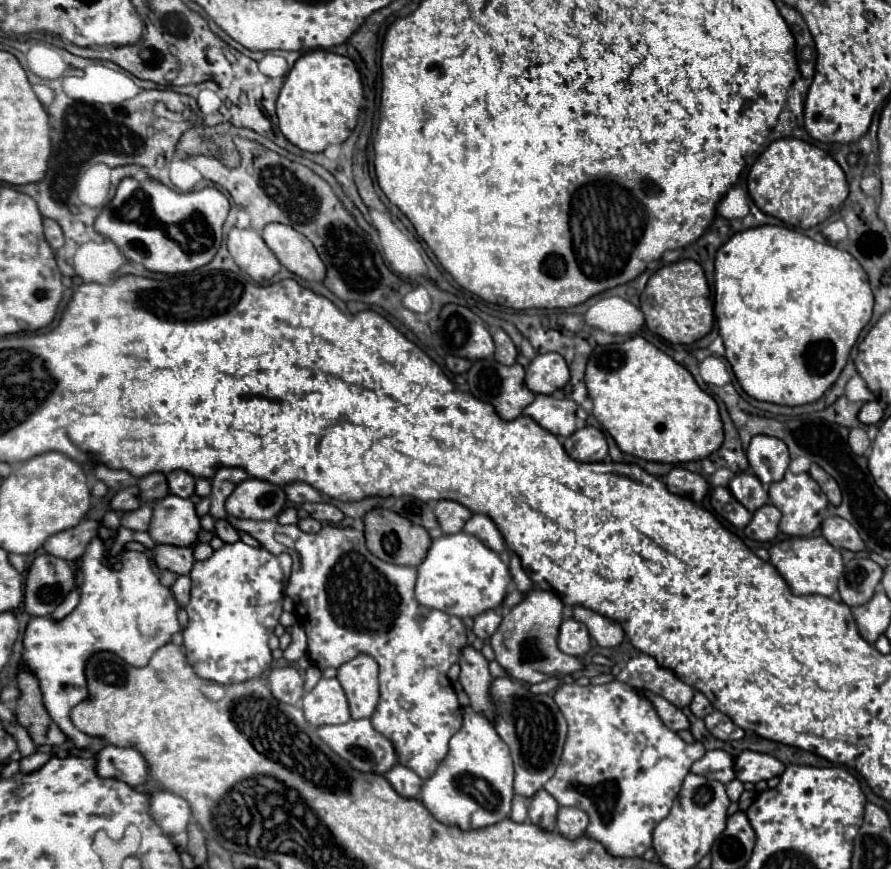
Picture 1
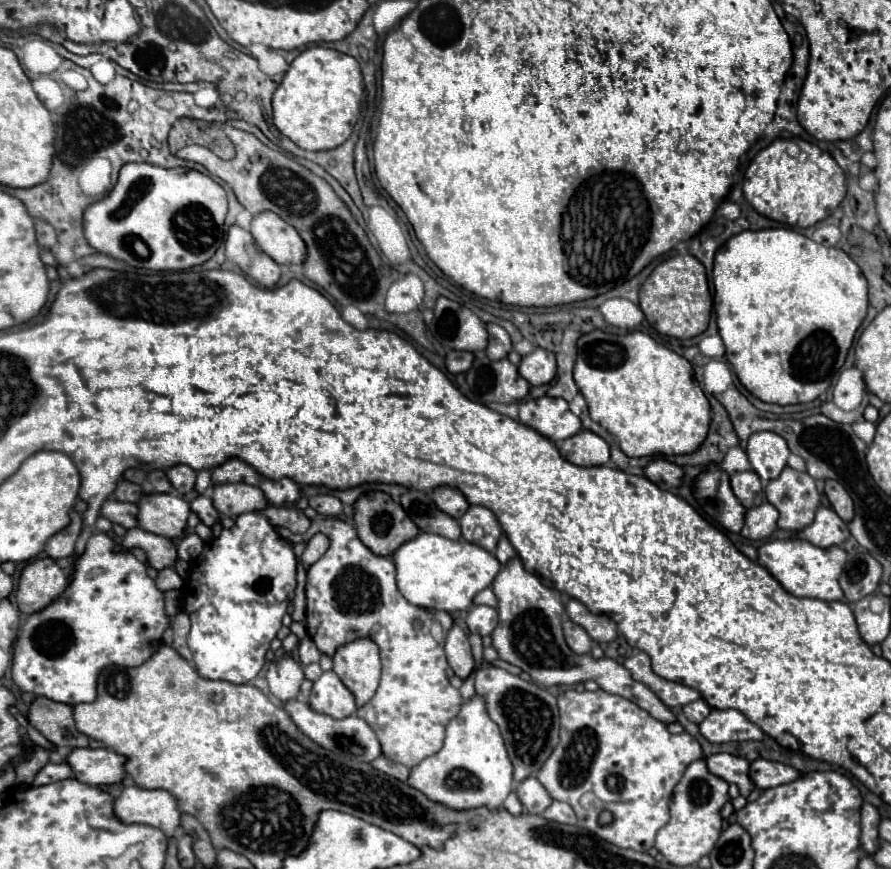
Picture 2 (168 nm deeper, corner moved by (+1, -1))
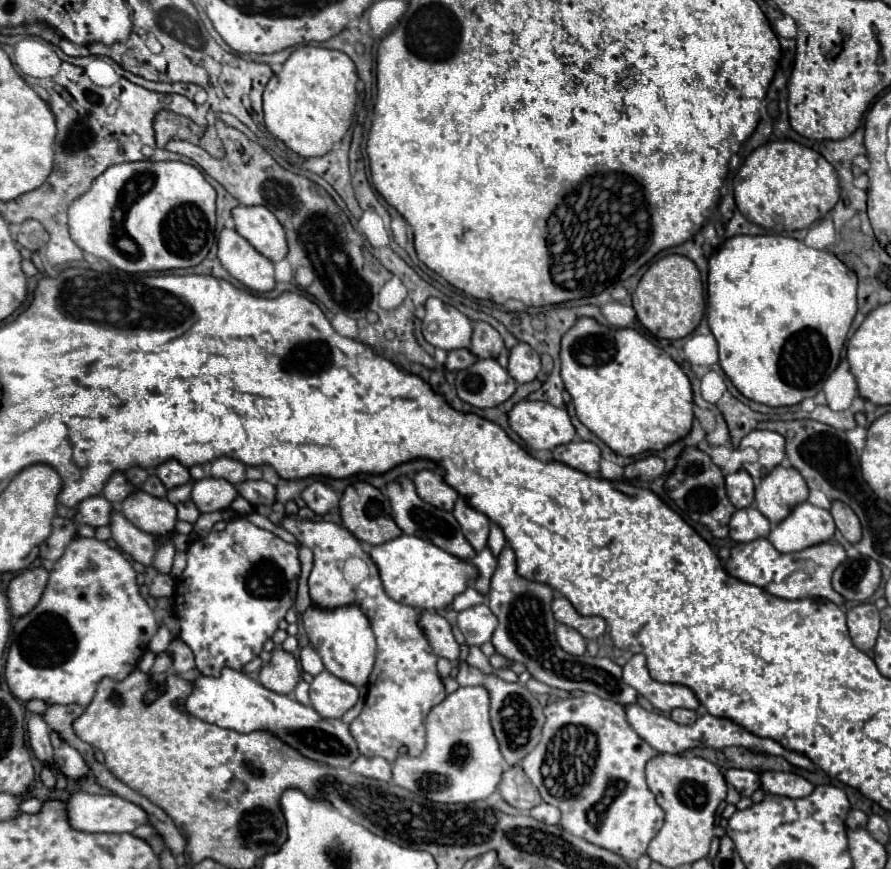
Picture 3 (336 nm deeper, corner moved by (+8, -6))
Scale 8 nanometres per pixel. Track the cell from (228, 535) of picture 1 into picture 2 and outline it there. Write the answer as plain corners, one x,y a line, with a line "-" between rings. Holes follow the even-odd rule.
198,495
198,497
190,503
190,507
192,507
194,513
198,513
200,521
202,521
204,525
208,525
208,527
212,527
212,525
220,519
220,515
218,515
218,511
214,509
212,501
210,501
208,497
204,497
204,495

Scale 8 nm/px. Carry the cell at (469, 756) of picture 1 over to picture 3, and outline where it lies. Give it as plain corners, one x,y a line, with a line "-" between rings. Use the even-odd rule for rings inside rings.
481,686
459,688
437,704
427,720
427,746
417,758
405,756
401,750
393,762
393,784
421,794
433,802
475,802
487,800
503,778
505,760
493,736
489,722
489,694

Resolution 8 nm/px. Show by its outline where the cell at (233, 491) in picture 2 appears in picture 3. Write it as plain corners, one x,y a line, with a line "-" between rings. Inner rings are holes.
203,478
195,482
191,492
191,498
201,512
217,512
217,510
229,508
237,496
239,492
233,484
229,484
227,480
215,480
215,478

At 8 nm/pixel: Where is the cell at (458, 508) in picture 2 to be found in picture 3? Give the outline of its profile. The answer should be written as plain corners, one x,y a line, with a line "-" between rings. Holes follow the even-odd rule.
421,470
415,474
413,482
415,482
417,494
421,500
427,500
427,504
431,504
435,508
443,508
447,512
453,510
459,494
449,484
445,484
445,480
439,472

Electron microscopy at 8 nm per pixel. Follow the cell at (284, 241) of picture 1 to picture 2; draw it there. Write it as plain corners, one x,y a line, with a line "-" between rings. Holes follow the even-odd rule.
262,211
254,215
250,223
250,233
256,239
258,247
266,251
266,255
270,255
276,263
280,265
302,263
306,253
302,237
276,213

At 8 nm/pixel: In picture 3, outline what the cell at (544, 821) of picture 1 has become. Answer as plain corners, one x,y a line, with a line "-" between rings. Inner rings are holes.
521,766
509,768
503,774
503,782
499,784
499,792
505,802
509,802
519,812
529,812
535,804
541,802
537,788
531,784

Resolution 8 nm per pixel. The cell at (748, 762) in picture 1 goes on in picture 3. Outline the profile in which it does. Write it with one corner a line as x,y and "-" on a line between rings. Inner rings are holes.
761,772
761,788
769,794
789,796
789,798
803,798
813,792
813,784
799,774
793,772

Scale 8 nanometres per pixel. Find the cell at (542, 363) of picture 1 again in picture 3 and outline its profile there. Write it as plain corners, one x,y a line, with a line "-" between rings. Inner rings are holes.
519,342
511,348
507,370
517,380
517,384
533,382
541,372
541,356
529,344

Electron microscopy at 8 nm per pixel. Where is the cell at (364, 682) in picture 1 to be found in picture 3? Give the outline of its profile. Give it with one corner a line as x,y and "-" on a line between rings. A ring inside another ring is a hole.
311,606
303,616
305,632
321,656
325,670
333,676
339,676
343,682
355,684
357,688
367,686
369,674
375,662
375,636
371,624
359,606
343,606
335,610
319,610

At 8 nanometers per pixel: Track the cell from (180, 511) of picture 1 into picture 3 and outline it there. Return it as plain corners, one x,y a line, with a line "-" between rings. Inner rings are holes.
137,490
121,504
121,512
133,526
147,534
167,536
175,530
177,508
167,498
155,498

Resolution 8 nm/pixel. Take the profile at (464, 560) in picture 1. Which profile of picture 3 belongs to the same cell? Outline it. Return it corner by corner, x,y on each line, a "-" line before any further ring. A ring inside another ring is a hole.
401,534
395,540
389,540
385,544
371,548
371,558
379,568
381,582
385,586
385,592
395,602
407,604
417,610
443,610
447,608
453,598
479,576
477,568
463,558
451,556
449,552
443,552
439,546
431,544
429,540

